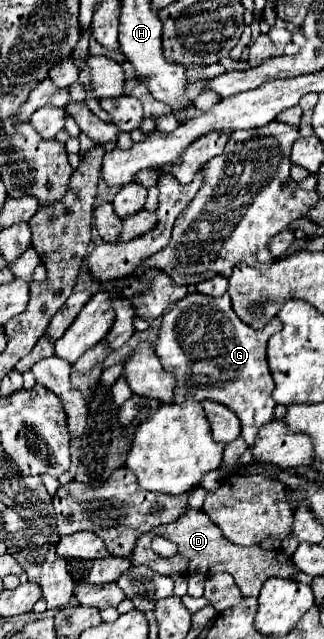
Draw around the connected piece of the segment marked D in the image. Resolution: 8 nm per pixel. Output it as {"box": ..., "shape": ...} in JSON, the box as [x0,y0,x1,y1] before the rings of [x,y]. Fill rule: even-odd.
{"box":[132,509,296,597],"shape":[[[188,509],[184,517],[180,517],[178,521],[170,523],[170,525],[160,525],[156,529],[152,529],[148,535],[140,537],[132,555],[132,563],[134,565],[148,565],[150,569],[154,569],[160,575],[174,575],[174,573],[182,573],[182,575],[192,575],[192,573],[202,573],[202,575],[216,575],[216,573],[230,573],[234,575],[236,585],[240,587],[244,597],[258,597],[262,585],[266,579],[270,577],[280,577],[280,579],[296,579],[296,565],[290,561],[292,557],[286,555],[284,551],[264,551],[258,545],[250,545],[250,547],[242,547],[236,543],[230,543],[220,529],[216,529],[216,525],[208,519],[206,513],[196,511],[196,509]],[[160,535],[166,537],[168,541],[172,541],[178,547],[178,553],[170,559],[160,557],[158,553],[154,553],[150,549],[152,539]]]}

